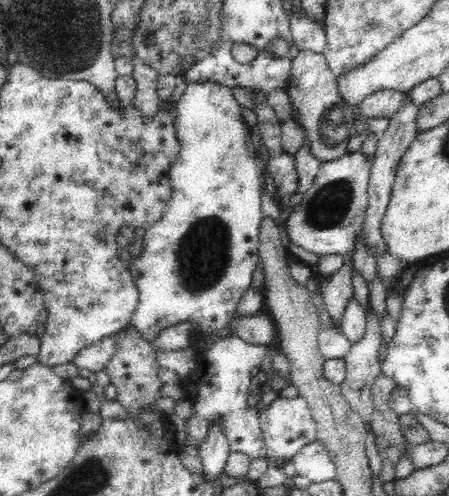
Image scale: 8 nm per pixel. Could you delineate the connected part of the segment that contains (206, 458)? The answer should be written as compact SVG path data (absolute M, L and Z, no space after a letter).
M218 421L209 426L208 436L198 448L205 474L216 479L224 475L224 465L231 450L228 438Z

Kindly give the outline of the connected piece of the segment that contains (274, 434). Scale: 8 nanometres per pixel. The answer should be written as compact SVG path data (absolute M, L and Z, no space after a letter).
M278 393L273 401L259 414L260 429L267 446L267 457L286 460L291 459L303 446L317 440L317 425L311 415L310 407L302 396L283 398Z

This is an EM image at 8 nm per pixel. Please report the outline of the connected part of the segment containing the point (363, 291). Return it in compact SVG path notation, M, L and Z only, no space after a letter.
M362 151L347 152L334 160L321 162L312 186L303 194L301 203L295 209L289 207L289 217L285 222L289 240L304 250L319 256L340 254L350 257L354 298L365 310L370 304L370 293L366 280L354 269L352 255L368 208L367 190L372 162L374 155L366 157Z

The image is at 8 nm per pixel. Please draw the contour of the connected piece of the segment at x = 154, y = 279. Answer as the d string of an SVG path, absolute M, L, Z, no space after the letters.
M214 81L188 82L184 94L176 103L176 120L174 120L174 123L176 123L176 139L180 141L180 152L178 152L178 156L176 156L174 162L172 162L172 168L170 168L172 196L170 196L166 208L164 208L162 218L156 224L146 226L143 236L144 250L140 252L140 256L130 257L125 255L128 269L130 269L139 291L139 304L134 310L130 326L141 333L144 340L150 342L156 339L156 336L162 330L180 323L196 324L198 334L195 339L200 340L204 339L206 334L214 334L229 326L236 316L236 308L240 304L240 300L248 292L250 282L254 278L256 264L259 263L259 232L262 218L264 218L264 214L260 211L260 203L262 202L262 183L265 179L260 171L261 168L258 167L259 164L256 163L257 149L256 145L252 143L253 131L242 115L242 107L234 98L233 88Z

